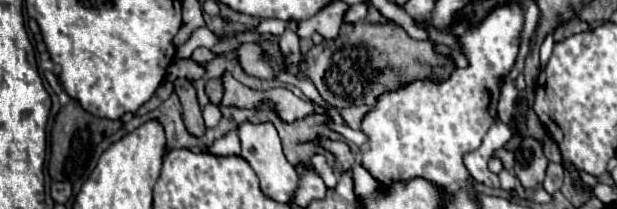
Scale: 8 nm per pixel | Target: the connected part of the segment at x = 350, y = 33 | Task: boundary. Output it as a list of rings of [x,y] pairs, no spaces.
[[[364,21],[344,23],[336,39],[324,39],[302,55],[300,73],[304,73],[316,85],[320,95],[334,107],[348,107],[350,103],[372,107],[376,97],[386,89],[396,89],[414,79],[446,79],[448,73],[454,71],[454,65],[444,55],[436,53],[434,45],[442,43],[458,51],[458,43],[454,37],[430,27],[428,23],[420,23],[420,27],[428,31],[428,41],[408,37],[408,33],[394,21],[388,21],[386,25],[368,25]]]

